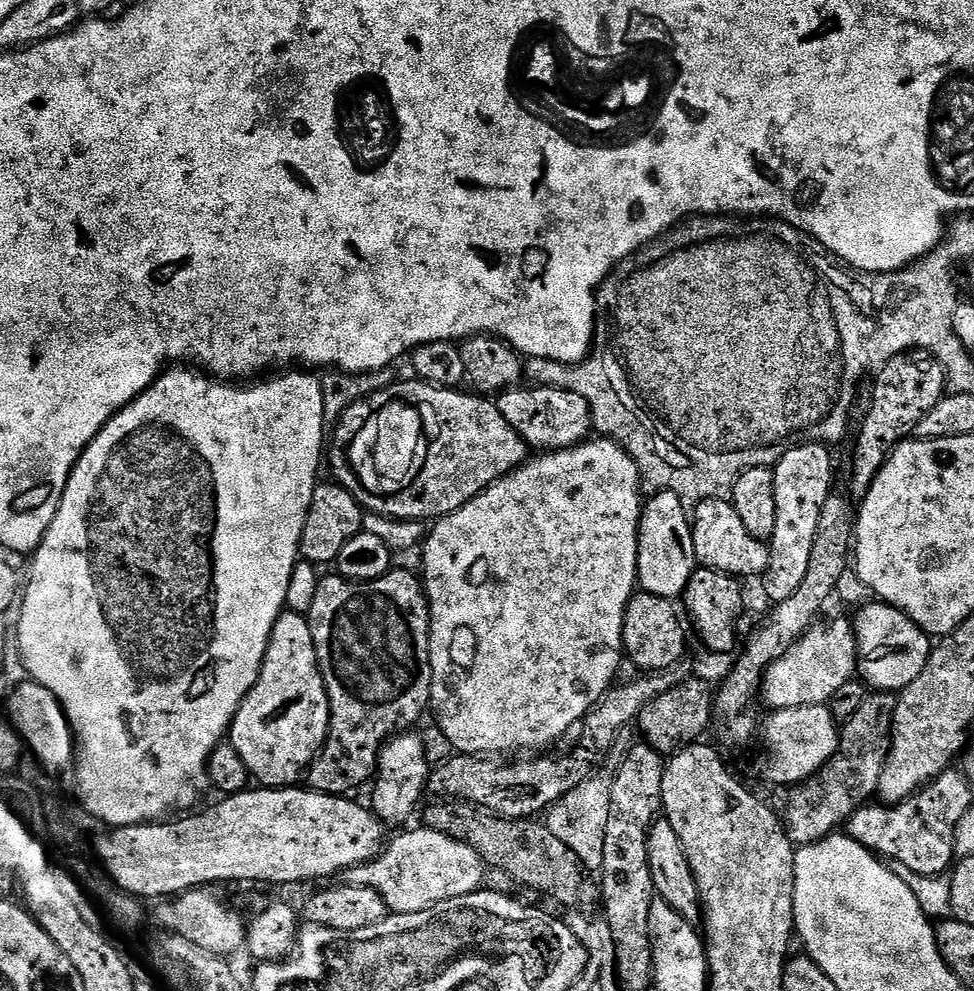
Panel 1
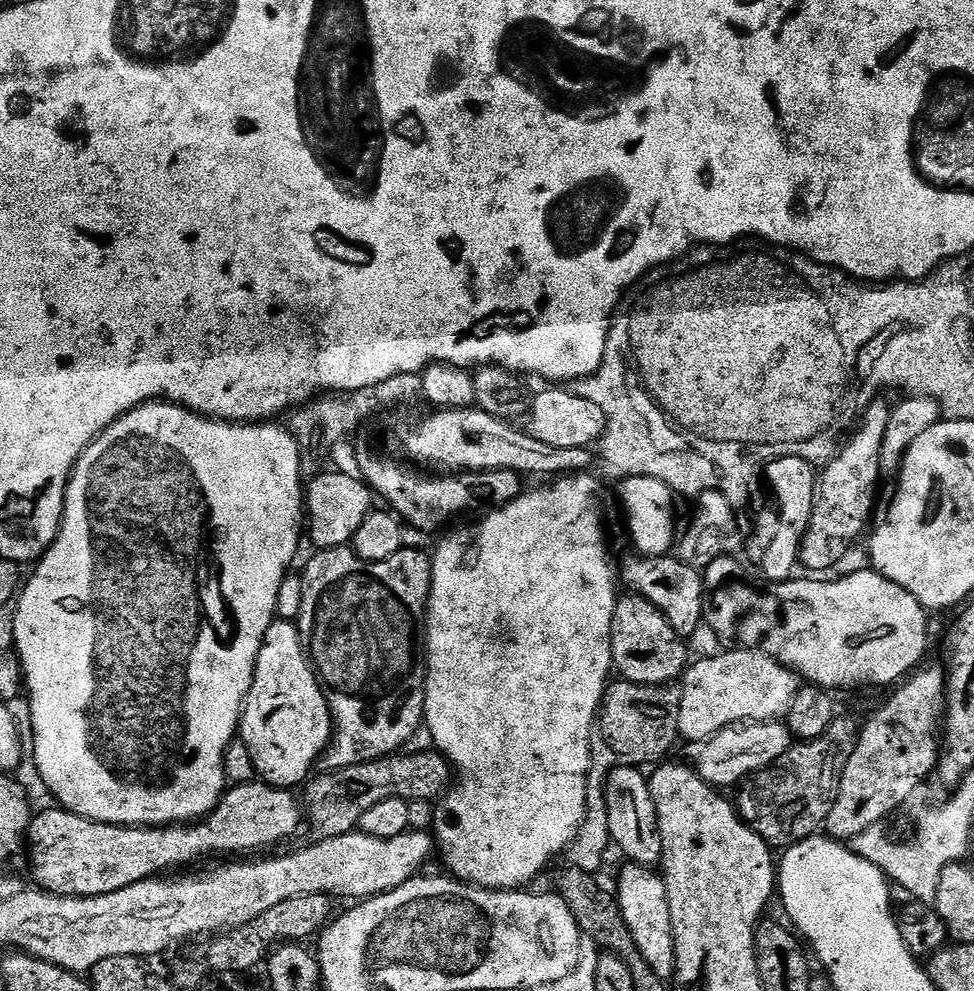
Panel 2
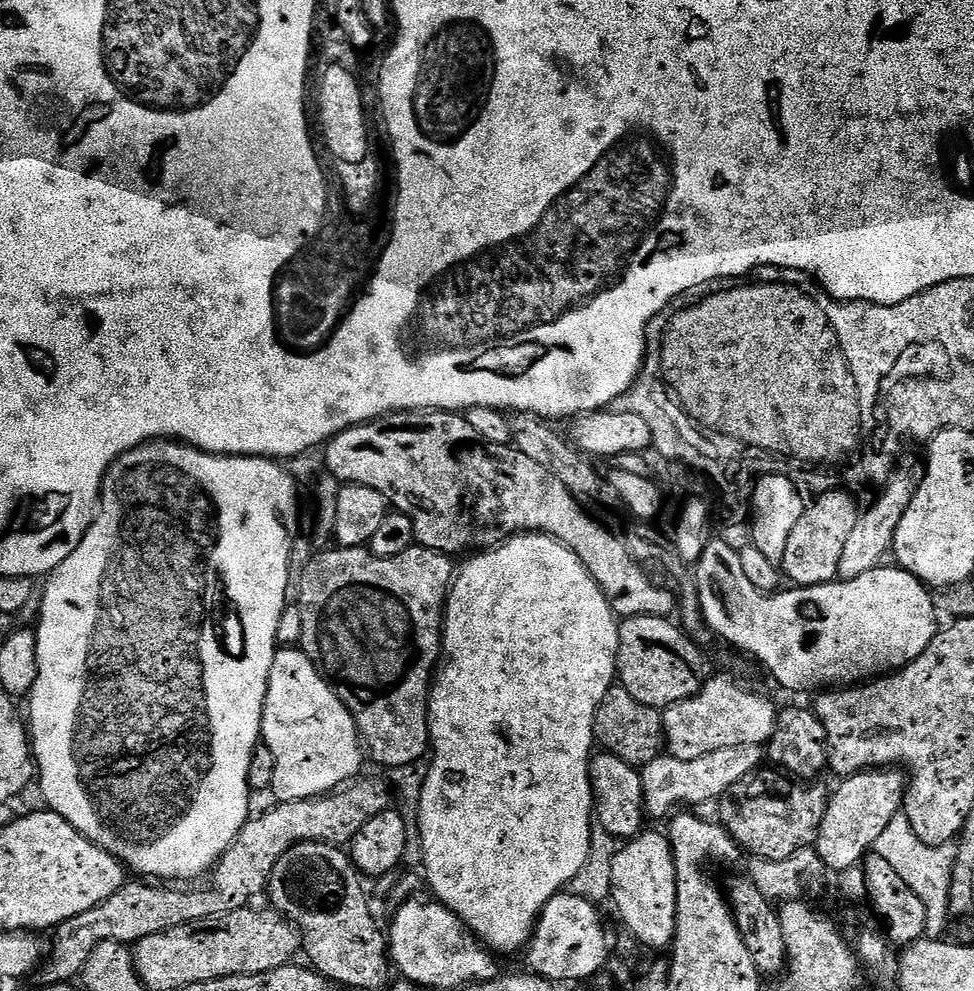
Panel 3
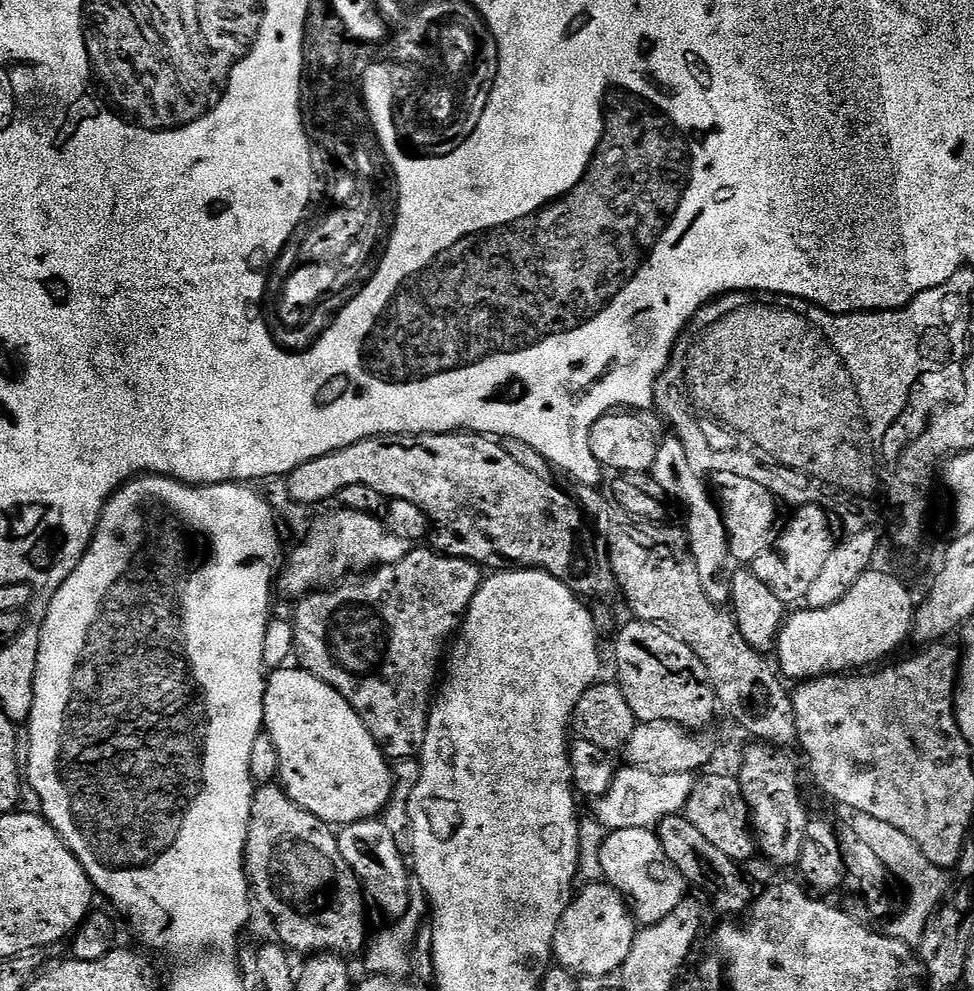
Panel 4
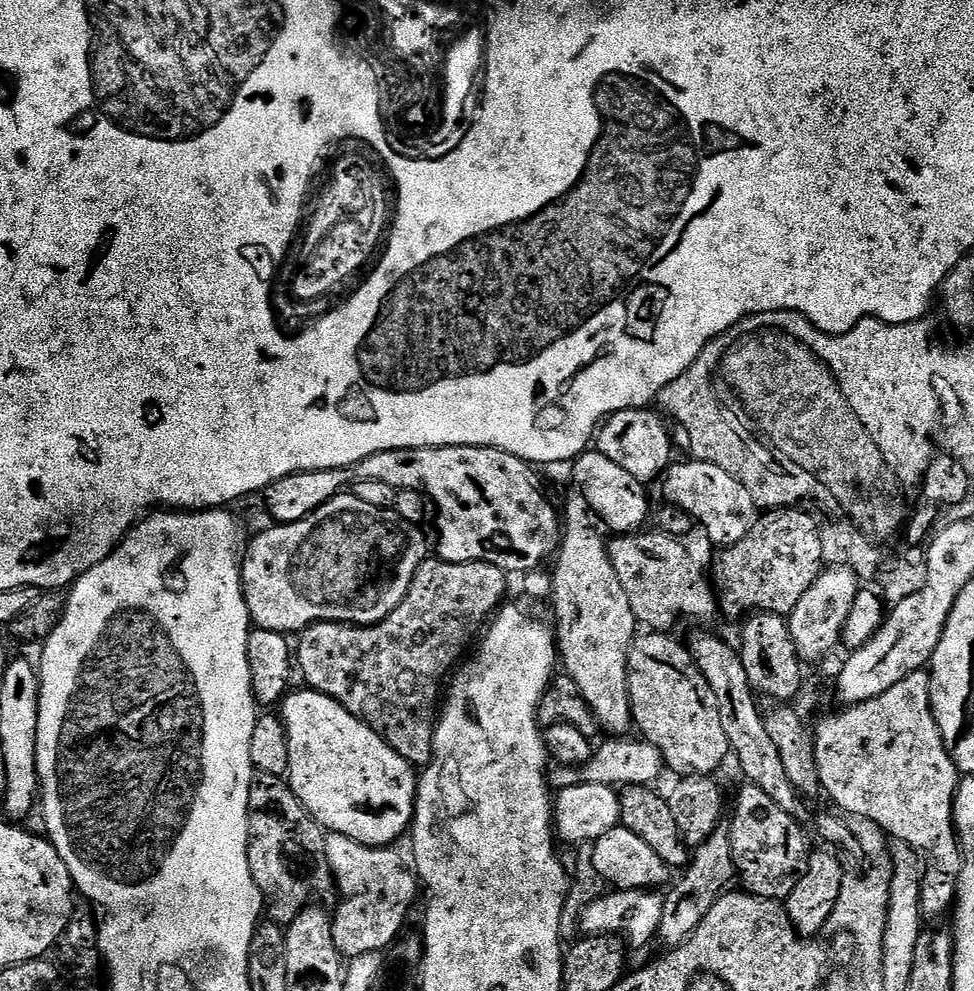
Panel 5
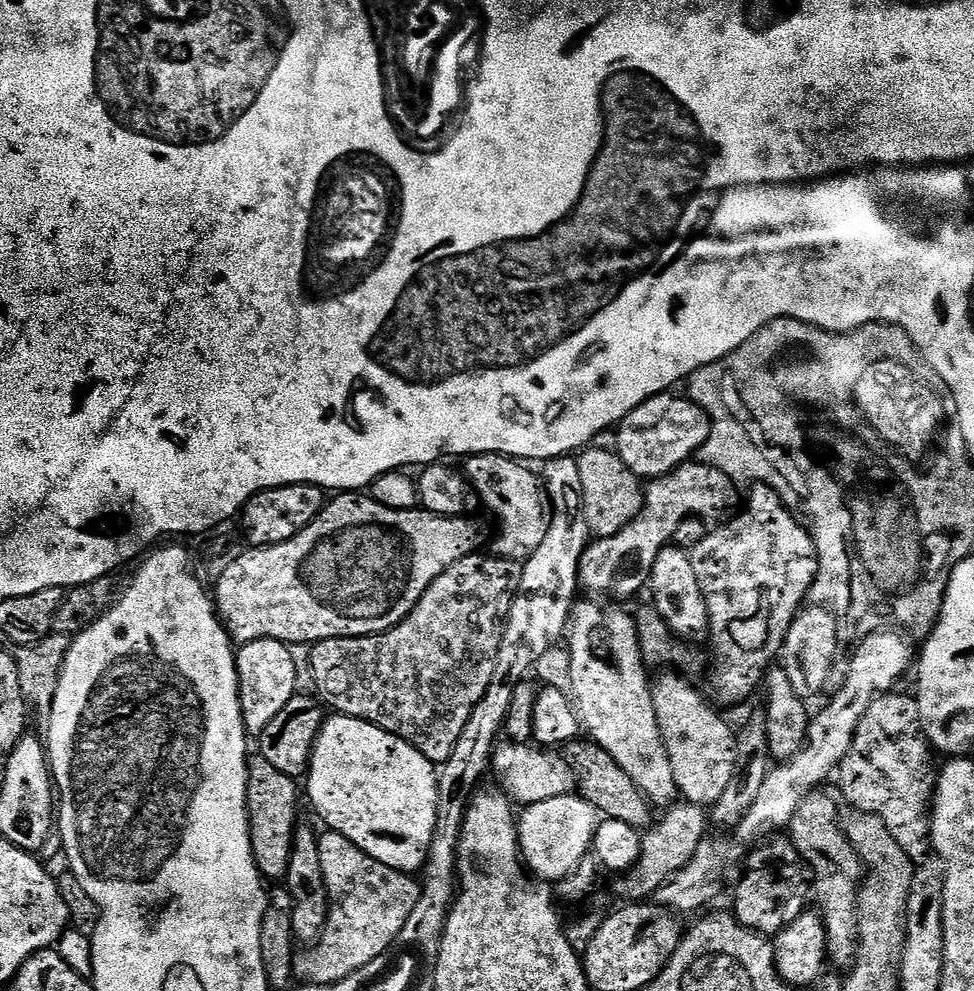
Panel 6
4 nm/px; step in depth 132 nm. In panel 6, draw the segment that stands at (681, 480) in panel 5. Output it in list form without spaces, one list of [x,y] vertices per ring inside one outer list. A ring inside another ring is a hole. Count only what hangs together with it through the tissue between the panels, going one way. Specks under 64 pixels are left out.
[[[685,462],[644,488],[642,510],[618,534],[593,539],[580,559],[579,583],[592,592],[632,596],[649,583],[654,558],[673,543],[678,526],[688,516],[711,518],[732,500],[733,481],[722,470],[699,462]]]

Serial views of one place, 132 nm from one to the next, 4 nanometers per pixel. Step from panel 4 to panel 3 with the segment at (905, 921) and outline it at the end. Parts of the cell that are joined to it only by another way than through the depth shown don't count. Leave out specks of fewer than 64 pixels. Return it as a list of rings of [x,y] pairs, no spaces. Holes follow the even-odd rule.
[[[902,814],[896,815],[893,820],[886,822],[886,826],[876,839],[874,845],[874,855],[883,858],[885,862],[890,862],[890,867],[922,898],[922,906],[926,906],[926,926],[925,933],[932,938],[940,938],[945,935],[944,927],[950,923],[948,914],[948,898],[950,894],[950,878],[952,877],[952,867],[956,850],[952,844],[939,844],[930,846],[914,834],[910,822]]]

